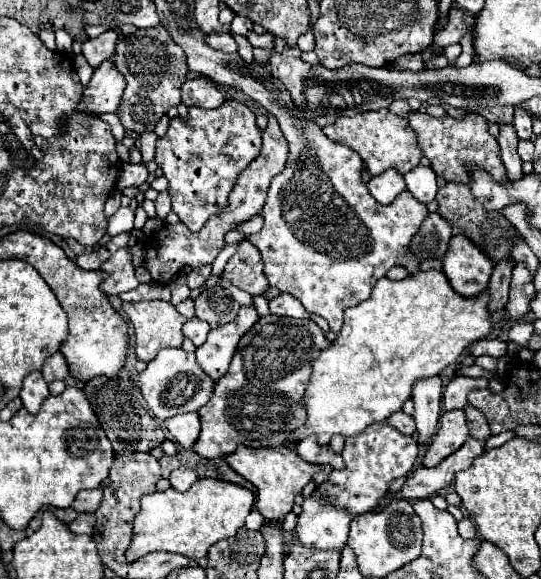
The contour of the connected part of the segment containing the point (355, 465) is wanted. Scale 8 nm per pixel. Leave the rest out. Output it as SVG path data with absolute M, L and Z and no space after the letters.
M387 423L369 425L361 435L347 437L343 449L345 469L333 471L329 481L317 487L317 495L313 493L303 501L303 513L299 515L295 537L303 547L315 547L321 551L343 549L347 543L349 521L361 513L371 511L379 499L387 493L387 483L397 477L407 477L415 467L419 457L419 445L413 437L405 437Z

